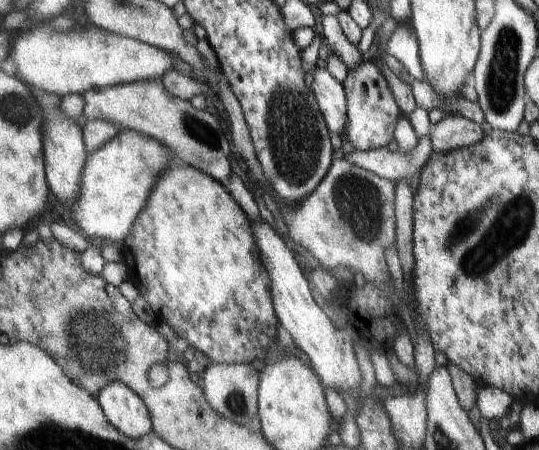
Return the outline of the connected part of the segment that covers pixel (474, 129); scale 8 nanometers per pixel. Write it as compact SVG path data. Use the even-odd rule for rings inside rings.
M446 112L439 122L431 127L433 153L450 153L462 147L470 147L482 139L484 132L478 124L460 115Z

